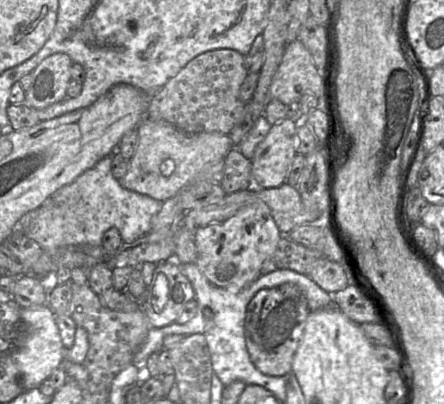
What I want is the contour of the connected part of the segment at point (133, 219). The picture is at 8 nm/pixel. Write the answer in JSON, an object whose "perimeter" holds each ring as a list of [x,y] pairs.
{"perimeter":[[[112,154],[105,156],[99,160],[92,168],[86,170],[79,175],[73,182],[66,184],[50,195],[37,209],[26,213],[19,221],[18,229],[21,230],[27,237],[36,241],[43,250],[53,250],[69,245],[90,245],[90,246],[101,246],[102,237],[104,233],[115,227],[119,230],[121,238],[124,242],[132,242],[137,238],[149,233],[151,231],[152,218],[161,210],[162,203],[159,200],[151,198],[147,195],[140,194],[138,192],[131,191],[124,188],[121,183],[112,174]]]}

